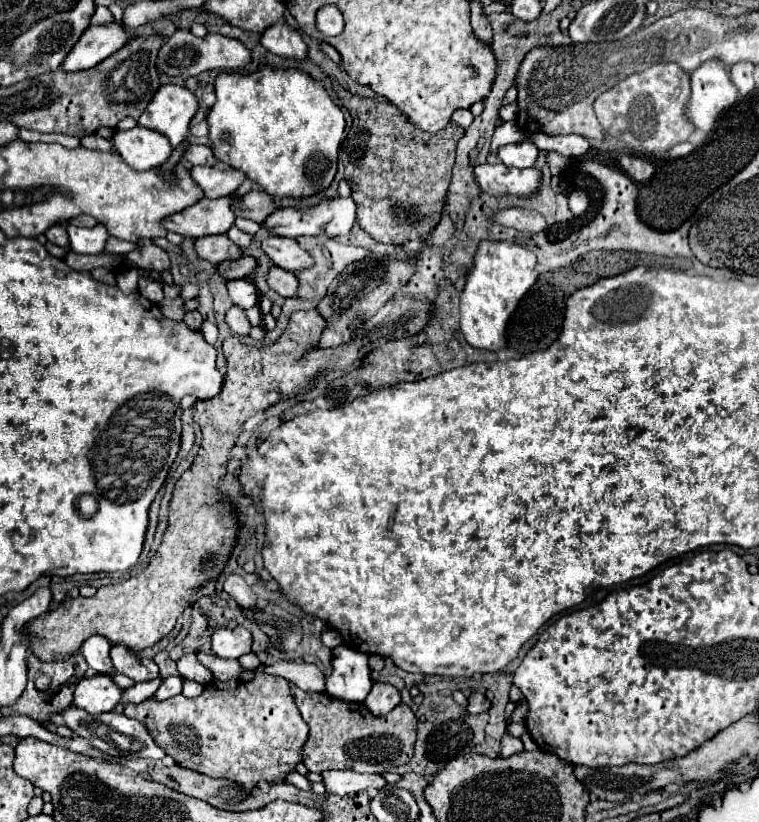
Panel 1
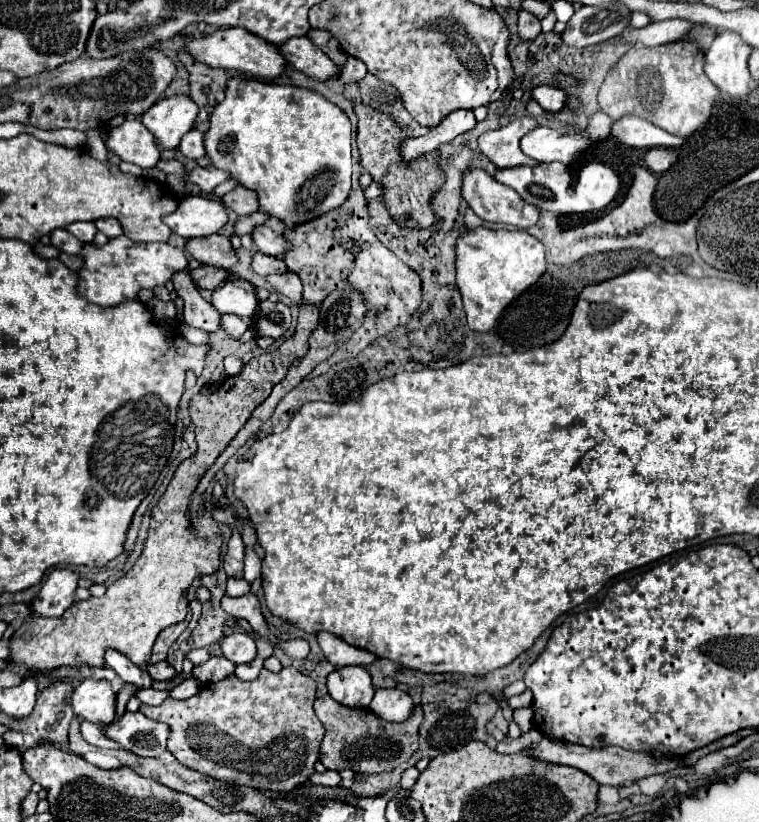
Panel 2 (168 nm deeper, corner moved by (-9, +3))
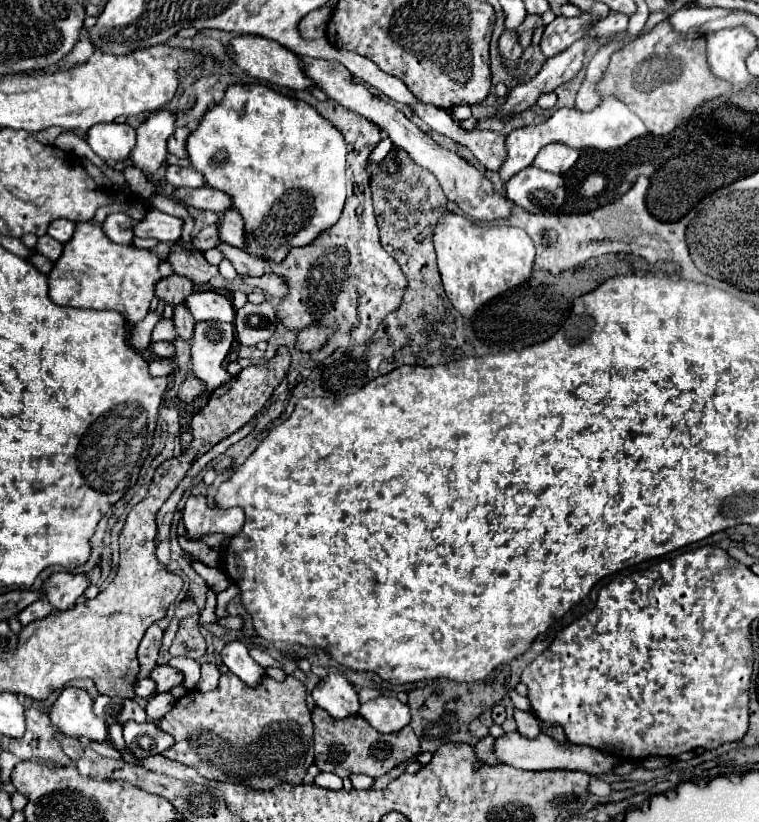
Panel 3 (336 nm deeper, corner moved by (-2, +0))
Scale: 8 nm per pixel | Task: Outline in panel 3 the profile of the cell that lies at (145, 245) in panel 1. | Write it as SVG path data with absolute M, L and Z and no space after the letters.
M180 303L174 307L174 325L176 325L176 331L182 339L192 339L194 335L194 317L190 315L190 309L186 309L186 303Z

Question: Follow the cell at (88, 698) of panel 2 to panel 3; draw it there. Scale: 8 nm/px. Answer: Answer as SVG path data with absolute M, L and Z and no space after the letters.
M66 687L52 705L50 719L68 737L104 741L108 735L106 723L94 713L94 699L84 689Z

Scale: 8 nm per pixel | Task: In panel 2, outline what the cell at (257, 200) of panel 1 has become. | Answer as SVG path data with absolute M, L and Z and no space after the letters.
M235 186L235 190L221 196L221 200L229 210L233 210L239 216L247 216L247 214L253 214L259 210L257 194L253 190L245 190L243 186Z

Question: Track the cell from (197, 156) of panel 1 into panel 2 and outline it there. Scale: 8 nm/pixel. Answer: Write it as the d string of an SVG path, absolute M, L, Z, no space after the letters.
M189 130L189 134L185 134L185 138L181 138L181 142L179 142L179 152L193 160L205 156L203 134L199 130Z

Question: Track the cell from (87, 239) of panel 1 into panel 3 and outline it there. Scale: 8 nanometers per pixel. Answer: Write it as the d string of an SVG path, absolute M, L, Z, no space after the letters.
M60 219L60 221L54 221L54 223L50 225L48 235L54 237L54 239L58 239L60 243L66 243L66 241L72 239L74 231L76 231L76 223L72 223L72 221L68 221L68 219Z

